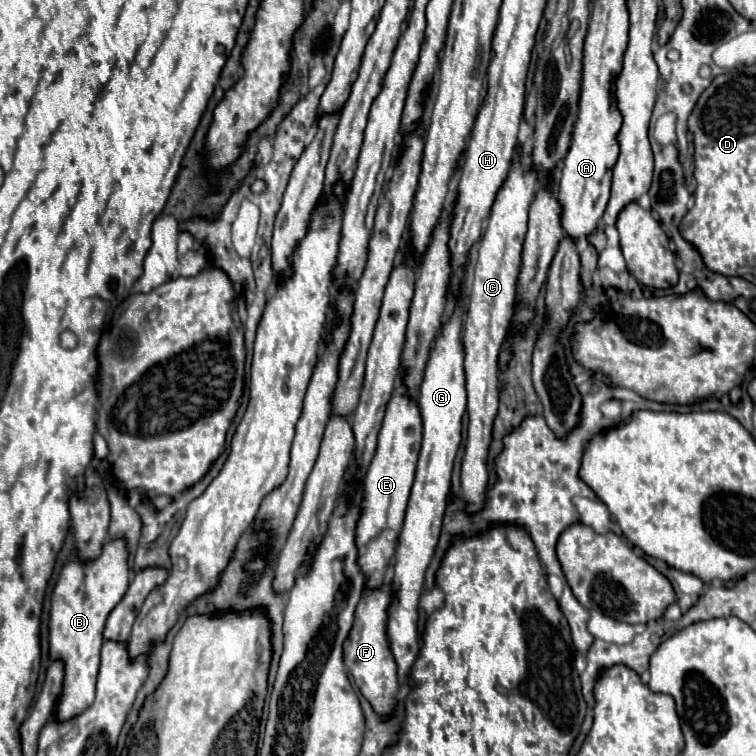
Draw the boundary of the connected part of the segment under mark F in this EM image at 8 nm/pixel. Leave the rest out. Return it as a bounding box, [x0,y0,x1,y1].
[344,581,398,715]

